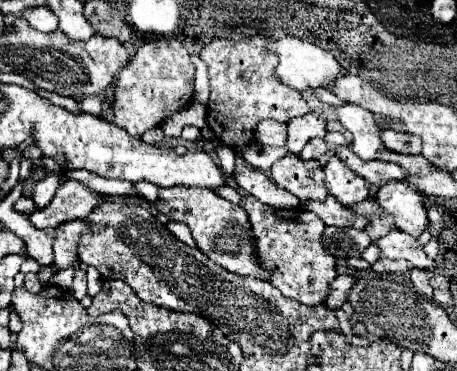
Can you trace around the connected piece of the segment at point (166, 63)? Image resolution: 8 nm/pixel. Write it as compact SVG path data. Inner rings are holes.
M158 38L136 50L134 58L120 70L114 86L114 124L140 138L146 130L160 126L168 116L182 110L194 92L194 64L190 52L176 38Z

